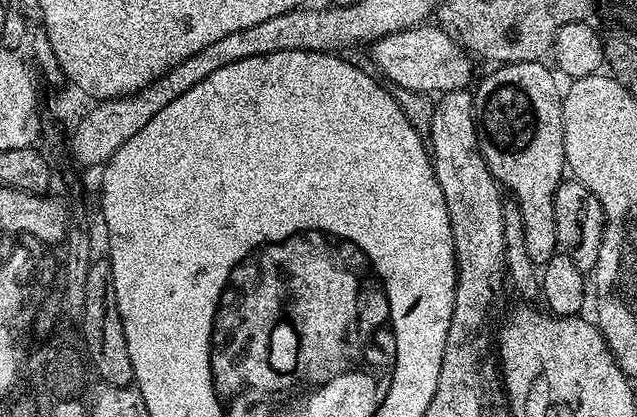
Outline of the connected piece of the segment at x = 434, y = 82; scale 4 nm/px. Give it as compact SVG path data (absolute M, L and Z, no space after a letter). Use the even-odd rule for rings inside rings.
M434 23L413 25L411 29L382 37L373 42L369 49L370 57L379 69L377 72L387 82L412 92L441 95L454 89L466 89L470 76L474 73L474 65L470 62L471 54L451 34Z

